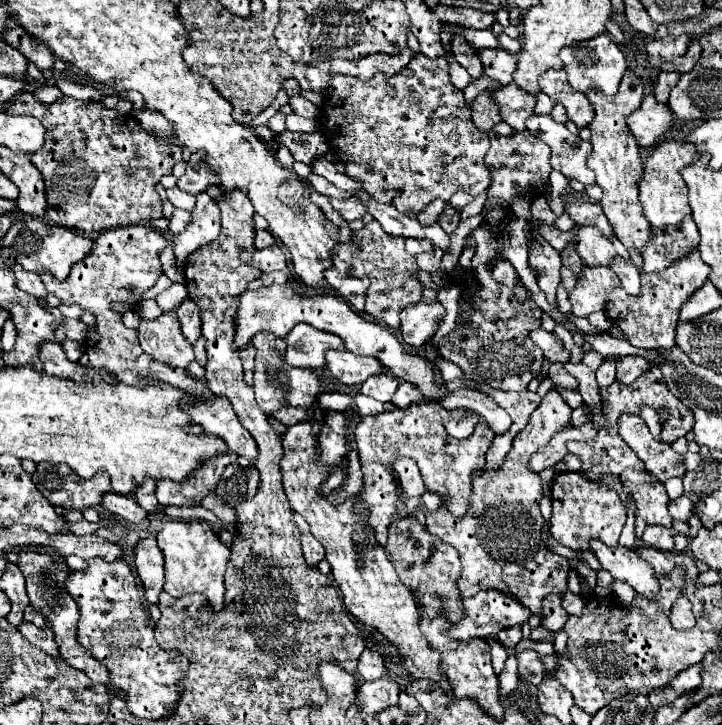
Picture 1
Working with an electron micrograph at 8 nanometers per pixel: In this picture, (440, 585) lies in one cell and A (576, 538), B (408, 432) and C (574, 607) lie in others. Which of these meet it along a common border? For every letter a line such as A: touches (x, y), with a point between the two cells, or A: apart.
A: apart
B: touches (387, 529)
C: apart

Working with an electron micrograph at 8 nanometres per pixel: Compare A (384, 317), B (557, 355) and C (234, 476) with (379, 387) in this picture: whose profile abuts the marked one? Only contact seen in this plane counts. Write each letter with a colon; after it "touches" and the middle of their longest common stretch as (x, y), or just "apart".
A: apart
B: apart
C: apart

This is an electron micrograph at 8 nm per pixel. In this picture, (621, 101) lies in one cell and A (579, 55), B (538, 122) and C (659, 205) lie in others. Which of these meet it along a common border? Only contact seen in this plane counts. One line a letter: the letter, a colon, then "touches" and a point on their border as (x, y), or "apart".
A: touches (607, 94)
B: touches (586, 162)
C: touches (638, 193)

